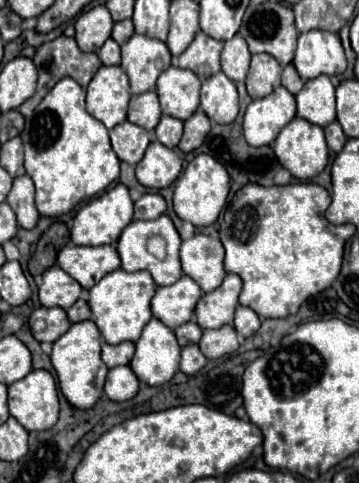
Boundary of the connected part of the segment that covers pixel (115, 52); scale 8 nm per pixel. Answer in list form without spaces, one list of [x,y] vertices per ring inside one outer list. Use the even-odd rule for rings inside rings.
[[[108,38],[108,40],[104,42],[104,46],[98,50],[98,58],[100,58],[102,64],[106,64],[106,66],[120,64],[120,46],[118,46],[112,38]]]

